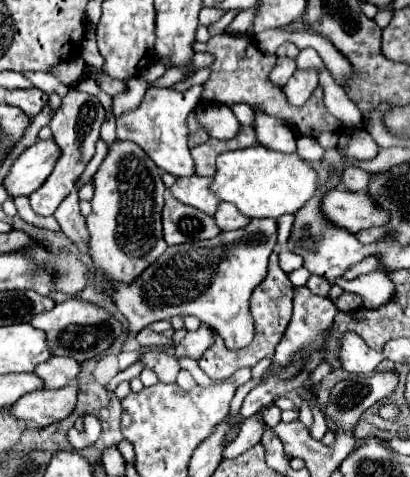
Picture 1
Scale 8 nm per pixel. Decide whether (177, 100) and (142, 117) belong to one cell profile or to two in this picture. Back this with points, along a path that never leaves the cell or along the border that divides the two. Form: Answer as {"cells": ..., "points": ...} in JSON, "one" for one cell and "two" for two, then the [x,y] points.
{"cells":"one","points":[[142,113]]}

